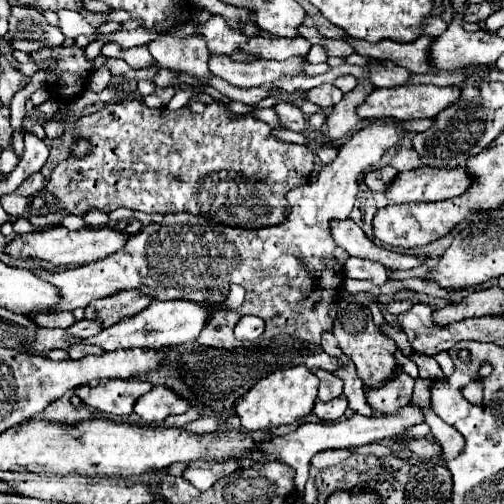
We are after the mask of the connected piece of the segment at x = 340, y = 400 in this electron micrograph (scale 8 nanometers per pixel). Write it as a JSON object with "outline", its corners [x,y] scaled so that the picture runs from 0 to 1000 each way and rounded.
{"outline":[[[681,782],[657,798],[629,798],[621,810],[621,817],[641,833],[673,833],[685,813],[688,813],[688,790]]]}

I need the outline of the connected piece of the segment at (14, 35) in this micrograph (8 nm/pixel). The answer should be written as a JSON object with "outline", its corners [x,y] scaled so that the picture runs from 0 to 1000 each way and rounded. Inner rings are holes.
{"outline":[[[26,12],[18,32],[18,75],[30,99],[65,103],[77,95],[121,91],[129,71],[117,56],[101,52],[89,32],[65,16]]]}

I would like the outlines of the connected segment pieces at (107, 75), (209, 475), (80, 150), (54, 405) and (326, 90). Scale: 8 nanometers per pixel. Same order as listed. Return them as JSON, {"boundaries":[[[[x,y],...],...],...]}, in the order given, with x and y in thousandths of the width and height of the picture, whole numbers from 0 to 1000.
{"boundaries":[[[[200,131],[192,135],[185,147],[181,147],[181,163],[177,163],[177,179],[185,183],[200,183],[204,175],[212,175],[220,167],[220,139],[212,131]]],[[[466,913],[454,917],[375,917],[363,933],[359,948],[379,956],[395,976],[419,968],[435,948],[462,940],[478,921],[466,921]]],[[[157,274],[157,278],[145,278],[145,282],[141,282],[137,298],[141,298],[145,310],[161,313],[161,310],[173,310],[173,298],[181,298],[181,286],[177,286],[173,274]]],[[[133,778],[125,790],[101,798],[85,817],[77,817],[69,825],[69,833],[101,833],[101,837],[129,837],[129,841],[145,841],[145,837],[161,837],[161,833],[177,833],[177,829],[192,829],[200,825],[196,817],[181,817],[169,806],[161,810],[145,810],[141,802],[141,778]]],[[[641,167],[641,171],[629,171],[629,175],[613,179],[613,183],[605,183],[605,198],[629,206],[641,218],[653,214],[653,210],[673,206],[677,194],[681,194],[681,183],[661,167]]]]}

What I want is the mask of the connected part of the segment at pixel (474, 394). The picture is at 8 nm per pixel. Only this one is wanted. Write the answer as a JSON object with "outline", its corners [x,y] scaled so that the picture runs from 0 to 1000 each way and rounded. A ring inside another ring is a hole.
{"outline":[[[950,754],[927,762],[915,778],[919,778],[919,786],[927,786],[927,794],[935,802],[954,802],[958,798],[958,762]]]}

